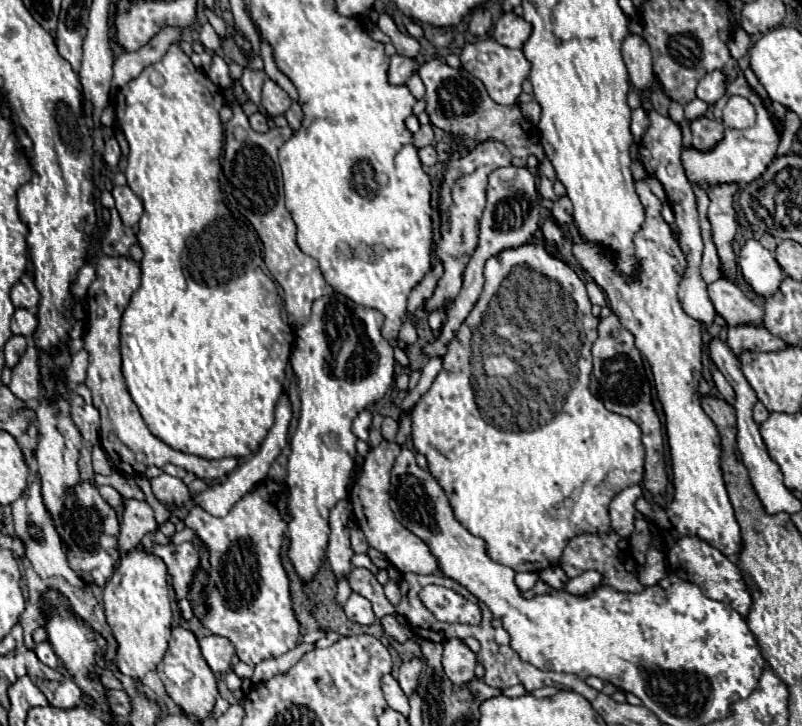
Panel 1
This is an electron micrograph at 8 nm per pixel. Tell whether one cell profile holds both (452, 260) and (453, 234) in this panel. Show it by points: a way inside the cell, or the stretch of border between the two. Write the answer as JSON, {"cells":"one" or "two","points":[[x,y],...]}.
{"cells":"one","points":[[447,258]]}

